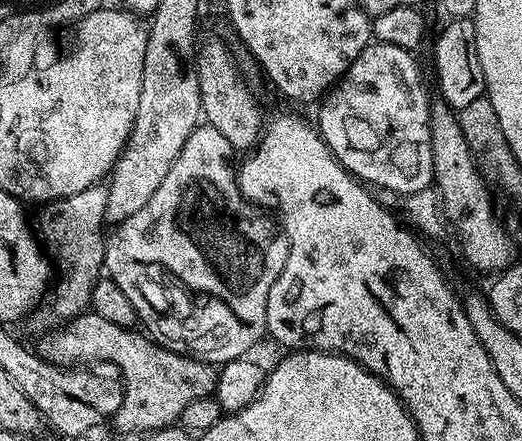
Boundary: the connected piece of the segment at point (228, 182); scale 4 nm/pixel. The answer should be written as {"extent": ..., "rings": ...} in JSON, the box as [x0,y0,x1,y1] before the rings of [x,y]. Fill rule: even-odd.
{"extent":[104,123,290,367],"rings":[[[205,123],[199,124],[198,128],[192,131],[192,135],[188,135],[188,143],[184,143],[180,155],[176,155],[168,175],[165,175],[164,181],[153,192],[148,203],[145,203],[144,207],[140,208],[140,211],[136,211],[130,218],[113,226],[112,232],[106,238],[106,250],[104,251],[105,276],[111,277],[116,283],[116,287],[120,287],[120,291],[124,291],[124,295],[128,295],[128,300],[138,313],[139,322],[144,323],[151,317],[151,321],[144,326],[145,332],[173,353],[185,353],[187,357],[195,357],[197,361],[207,361],[209,365],[215,367],[221,367],[227,361],[237,357],[247,356],[251,352],[249,349],[261,337],[264,337],[268,291],[272,291],[272,283],[276,283],[276,279],[280,279],[280,271],[284,271],[284,263],[288,263],[290,254],[290,242],[286,240],[286,234],[282,232],[279,222],[273,216],[270,218],[266,214],[269,212],[263,211],[255,202],[247,201],[242,196],[238,186],[235,162],[230,162],[230,156],[235,156],[235,153],[236,150],[230,146],[228,139],[224,139],[224,135],[220,135],[220,131],[216,131],[216,127]]]}

